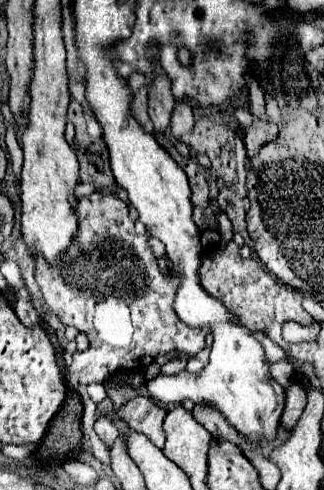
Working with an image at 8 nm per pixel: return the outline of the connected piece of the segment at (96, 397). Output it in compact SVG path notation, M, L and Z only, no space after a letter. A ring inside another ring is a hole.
M91 383L87 386L87 392L90 396L90 398L95 402L95 403L100 403L102 402L106 396L106 390L103 384L100 383Z

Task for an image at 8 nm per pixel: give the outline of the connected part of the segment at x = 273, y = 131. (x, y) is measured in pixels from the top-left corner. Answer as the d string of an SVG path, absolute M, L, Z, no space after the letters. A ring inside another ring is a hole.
M257 117L253 119L253 127L245 131L245 147L247 147L247 155L255 157L263 145L267 145L269 141L273 141L277 137L277 125L275 123L267 123L267 121L259 121Z

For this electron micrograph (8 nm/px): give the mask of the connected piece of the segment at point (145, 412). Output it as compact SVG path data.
M135 397L123 409L117 411L133 429L147 435L159 449L165 445L165 429L163 421L167 417L167 409L163 405L153 403L149 397Z

